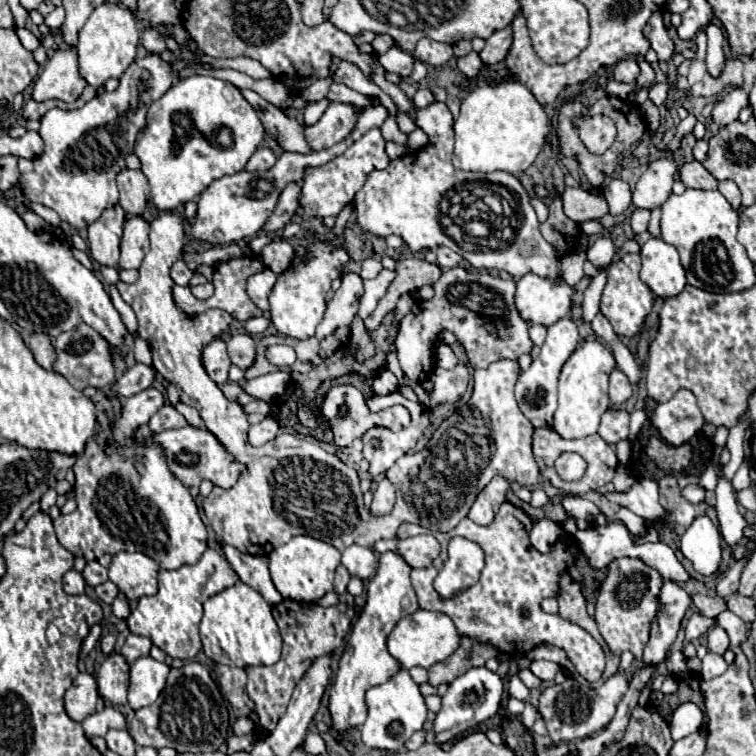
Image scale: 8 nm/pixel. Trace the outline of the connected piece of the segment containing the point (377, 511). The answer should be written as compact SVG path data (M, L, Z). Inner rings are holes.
M383 477L377 483L377 489L375 489L373 503L371 503L371 513L377 515L377 517L387 515L387 513L391 513L393 505L395 505L395 489L393 489L391 481L387 477Z

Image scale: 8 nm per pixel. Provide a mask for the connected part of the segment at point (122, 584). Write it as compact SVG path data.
M117 553L113 555L109 567L109 579L129 601L135 601L143 595L155 595L157 573L159 565L143 553Z

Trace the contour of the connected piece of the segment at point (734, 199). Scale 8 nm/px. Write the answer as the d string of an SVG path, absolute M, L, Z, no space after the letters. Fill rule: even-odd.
M721 181L719 183L719 191L723 193L723 197L731 203L731 207L735 211L741 209L741 191L739 191L739 187L733 181Z

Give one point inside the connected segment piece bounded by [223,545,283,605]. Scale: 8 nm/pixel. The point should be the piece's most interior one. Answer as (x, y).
(252, 570)

